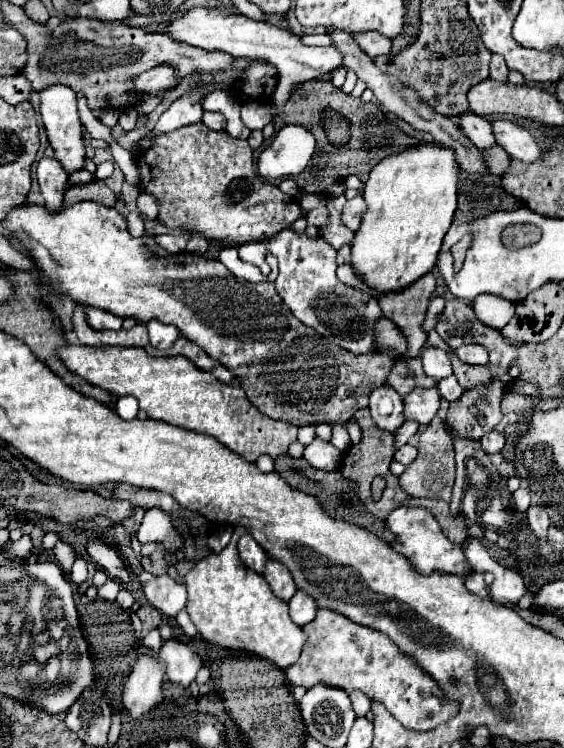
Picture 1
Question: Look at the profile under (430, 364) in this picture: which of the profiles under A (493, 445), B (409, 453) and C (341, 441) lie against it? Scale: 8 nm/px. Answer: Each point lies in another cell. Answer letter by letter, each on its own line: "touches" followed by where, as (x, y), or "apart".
A: apart
B: apart
C: apart

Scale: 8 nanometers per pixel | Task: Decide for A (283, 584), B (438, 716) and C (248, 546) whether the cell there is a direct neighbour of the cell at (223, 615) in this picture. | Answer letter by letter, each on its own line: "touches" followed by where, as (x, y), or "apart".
A: touches (271, 589)
B: touches (302, 648)
C: touches (246, 565)

